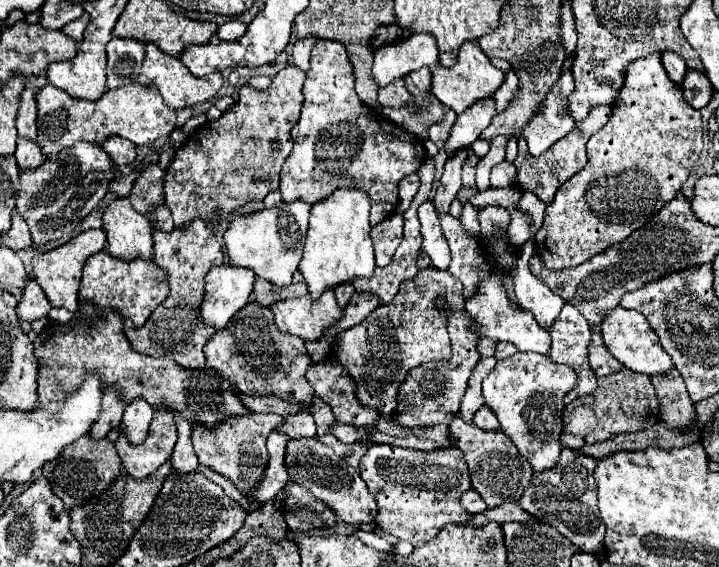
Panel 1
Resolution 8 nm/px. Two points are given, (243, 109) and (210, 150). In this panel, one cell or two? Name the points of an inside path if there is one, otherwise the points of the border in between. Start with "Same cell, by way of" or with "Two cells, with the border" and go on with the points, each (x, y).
Same cell, by way of (226, 141)

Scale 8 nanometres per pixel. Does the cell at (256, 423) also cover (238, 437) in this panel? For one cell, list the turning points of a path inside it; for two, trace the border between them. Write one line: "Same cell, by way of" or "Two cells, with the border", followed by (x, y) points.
Same cell, by way of (247, 433)

